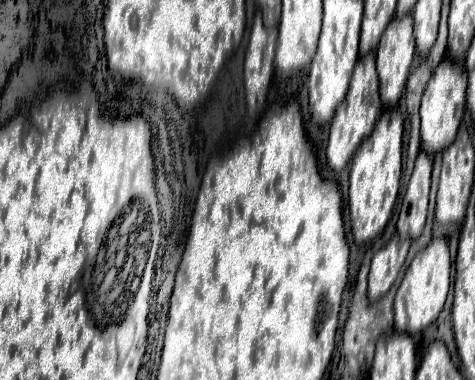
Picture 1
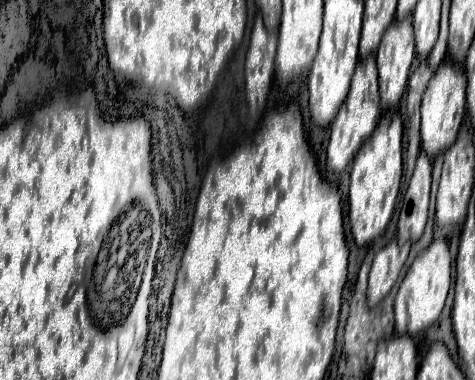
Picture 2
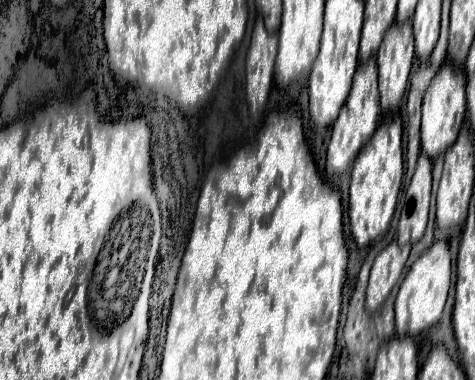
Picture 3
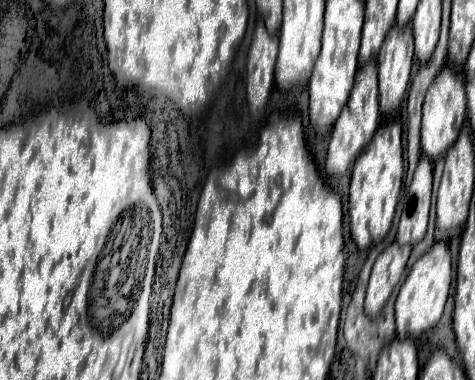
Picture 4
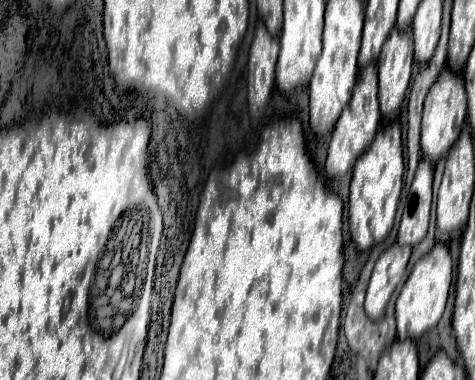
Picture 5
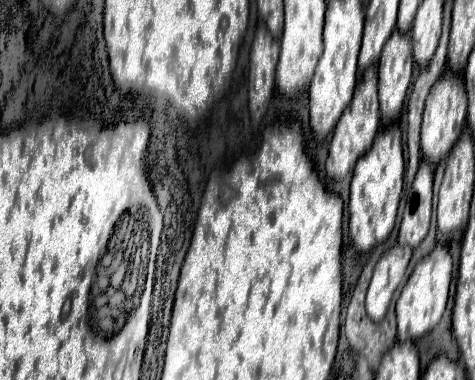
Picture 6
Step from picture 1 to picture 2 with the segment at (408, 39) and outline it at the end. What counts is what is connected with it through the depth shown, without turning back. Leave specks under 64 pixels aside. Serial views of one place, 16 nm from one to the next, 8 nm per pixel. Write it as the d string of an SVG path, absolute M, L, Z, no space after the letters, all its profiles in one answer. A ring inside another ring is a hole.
M406 16L404 20L394 20L392 28L384 32L384 40L380 42L376 54L380 76L380 100L384 110L398 108L398 102L406 90L412 58L414 58L412 16Z

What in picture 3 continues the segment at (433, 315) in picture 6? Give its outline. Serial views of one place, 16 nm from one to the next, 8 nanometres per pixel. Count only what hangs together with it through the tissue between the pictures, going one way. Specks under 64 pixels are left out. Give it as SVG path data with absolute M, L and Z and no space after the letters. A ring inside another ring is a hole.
M434 240L434 244L426 252L422 252L416 258L416 262L410 266L398 290L398 296L394 302L398 336L418 336L422 330L428 330L432 324L440 320L448 290L450 290L450 274L452 274L452 262L450 262L448 244L444 240Z

